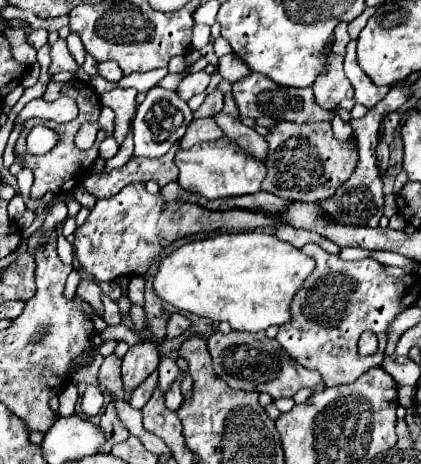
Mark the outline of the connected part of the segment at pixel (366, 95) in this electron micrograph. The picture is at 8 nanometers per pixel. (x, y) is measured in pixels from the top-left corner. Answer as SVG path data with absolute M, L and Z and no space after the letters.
M350 40L346 46L346 56L344 56L344 72L346 78L350 80L352 88L354 88L354 100L358 104L364 104L366 108L372 108L376 102L380 102L386 94L388 94L388 86L386 88L378 88L376 84L370 82L370 78L364 74L364 70L358 66L356 60L356 40Z

